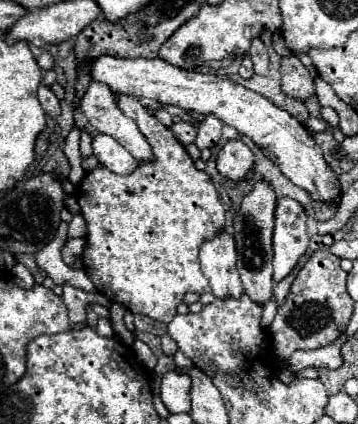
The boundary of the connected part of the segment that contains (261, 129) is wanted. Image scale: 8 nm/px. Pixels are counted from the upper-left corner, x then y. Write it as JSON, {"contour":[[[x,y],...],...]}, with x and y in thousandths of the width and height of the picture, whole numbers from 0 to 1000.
{"contour":[[[282,130],[271,139],[237,139],[232,153],[249,158],[249,177],[260,191],[293,196],[316,219],[416,229],[455,248],[494,248],[517,262],[545,262],[561,271],[595,267],[623,290],[656,300],[673,318],[707,328],[707,337],[740,361],[740,370],[774,384],[791,413],[813,422],[830,441],[863,450],[874,469],[908,479],[947,479],[947,422],[908,384],[902,356],[874,333],[869,314],[813,267],[768,252],[746,229],[628,182],[483,158],[444,134],[332,139],[310,130]]]}

